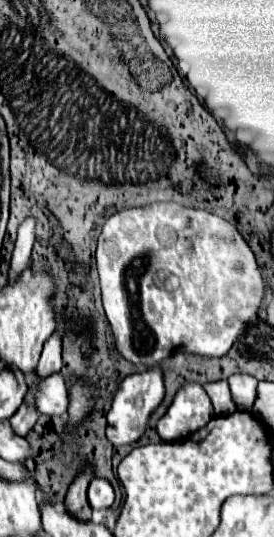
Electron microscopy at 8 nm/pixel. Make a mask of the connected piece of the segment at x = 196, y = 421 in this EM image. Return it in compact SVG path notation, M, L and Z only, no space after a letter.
M189 383L175 395L169 411L157 423L157 433L163 441L179 441L205 427L213 417L213 405L205 389Z

